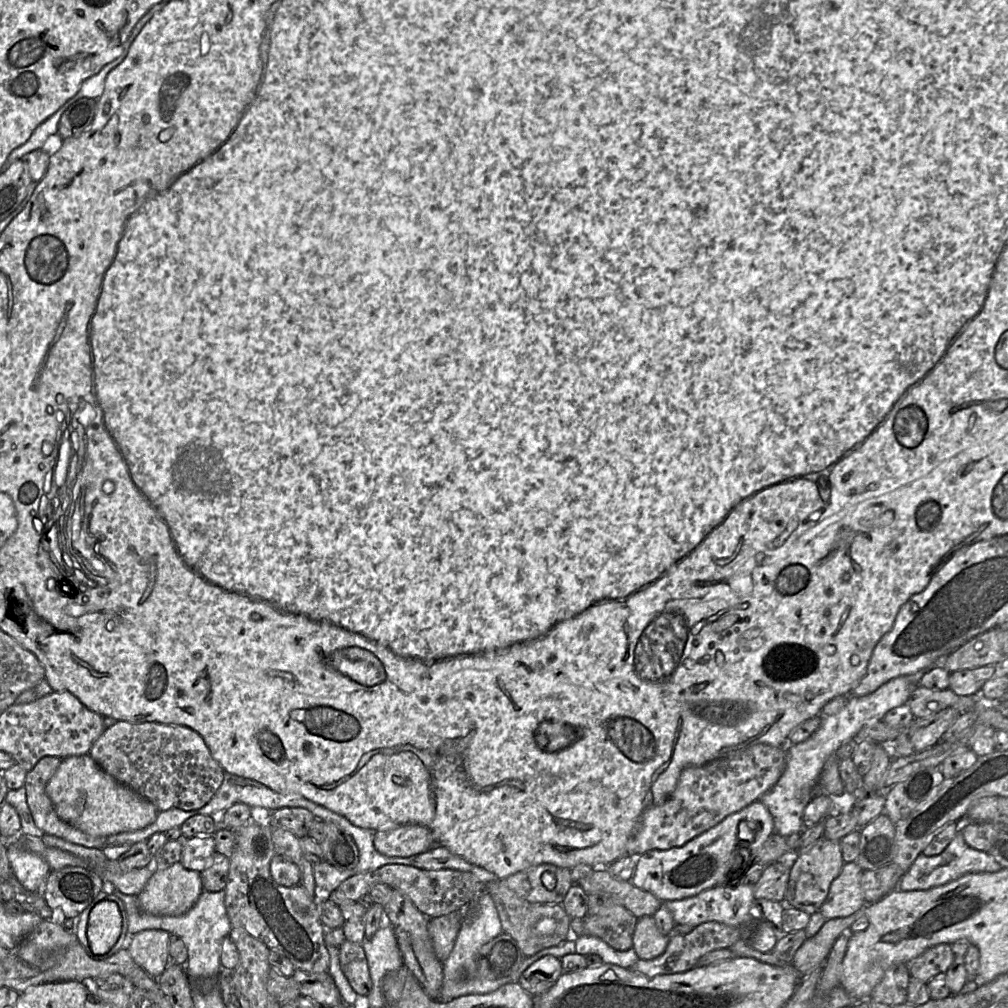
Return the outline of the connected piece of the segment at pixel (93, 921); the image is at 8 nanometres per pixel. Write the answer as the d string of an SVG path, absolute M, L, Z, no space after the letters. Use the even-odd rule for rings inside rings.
M103 901L90 912L87 936L96 954L107 953L118 941L122 916L115 902Z

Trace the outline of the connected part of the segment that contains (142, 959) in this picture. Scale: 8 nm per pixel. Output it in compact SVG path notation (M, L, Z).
M143 930L124 948L140 968L153 979L158 979L170 964L169 937L164 930Z

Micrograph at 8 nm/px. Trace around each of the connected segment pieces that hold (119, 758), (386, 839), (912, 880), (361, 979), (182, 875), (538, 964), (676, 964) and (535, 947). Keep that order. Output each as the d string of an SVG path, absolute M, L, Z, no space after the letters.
M117 721L110 727L105 728L100 737L93 743L89 755L107 774L145 797L158 809L158 811L164 811L170 808L192 811L205 806L219 789L225 772L221 765L211 755L210 750L201 735L186 725L168 725L158 722L132 723L128 721Z
M416 823L379 830L374 836L374 847L389 857L409 857L437 846L432 831Z
M958 830L953 840L941 854L929 857L922 853L918 855L909 870L901 878L897 889L900 891L928 890L956 880L968 873L994 873L1001 868L988 852L970 847Z
M344 940L339 947L341 969L352 989L360 996L367 996L372 980L362 944Z
M176 862L165 869L156 869L143 890L136 896L137 904L145 913L155 916L179 916L187 912L205 891L200 872L188 870Z
M546 955L529 966L518 983L529 994L537 996L550 989L563 973L561 959Z
M706 922L695 927L685 936L669 936L668 945L664 953L652 960L638 960L632 970L648 977L686 972L693 969L699 959L719 949L729 949L741 939L741 928L728 926L718 922Z
M500 879L497 882L490 882L489 894L493 897L503 932L517 942L525 957L533 956L545 948L559 945L570 938L572 919L561 904L530 903L499 882Z

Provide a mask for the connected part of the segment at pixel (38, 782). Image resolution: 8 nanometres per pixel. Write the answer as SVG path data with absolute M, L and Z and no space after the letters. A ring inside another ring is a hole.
M45 756L26 774L24 787L33 820L45 834L84 847L103 849L108 846L107 837L89 835L61 820L46 794L46 785L61 761L59 757Z

